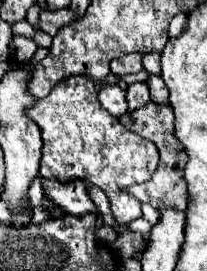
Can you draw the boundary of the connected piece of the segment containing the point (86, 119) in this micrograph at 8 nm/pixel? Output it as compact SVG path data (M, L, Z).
M71 76L59 82L49 96L35 100L25 114L41 128L43 158L41 176L55 180L83 178L99 186L109 202L119 224L129 224L141 216L141 202L129 194L129 186L151 178L159 164L157 148L151 140L129 132L117 118L111 118L97 100L95 82L87 76Z

